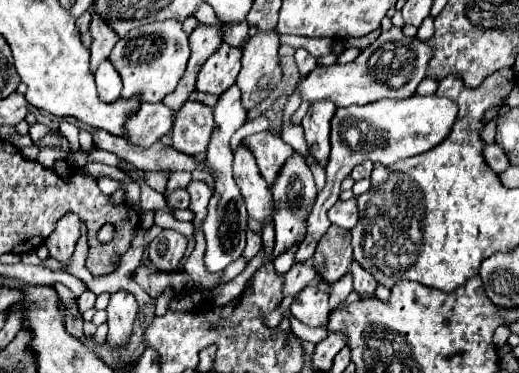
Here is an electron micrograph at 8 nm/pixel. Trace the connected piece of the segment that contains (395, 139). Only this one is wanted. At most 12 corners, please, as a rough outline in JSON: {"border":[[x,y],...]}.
{"border":[[438,96],[338,108],[326,185],[294,262],[314,256],[340,182],[364,160],[392,164],[448,136]]}

